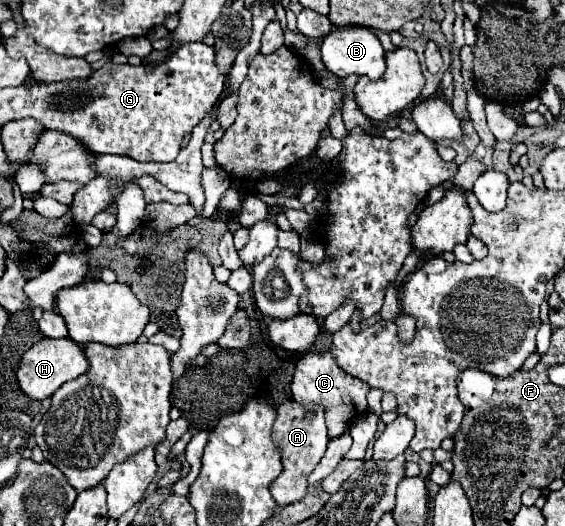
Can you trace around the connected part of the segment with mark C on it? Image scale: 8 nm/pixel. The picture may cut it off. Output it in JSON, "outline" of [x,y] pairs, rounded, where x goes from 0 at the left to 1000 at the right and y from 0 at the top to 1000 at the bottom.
{"outline":[[[586,669],[540,673],[540,677],[526,681],[526,688],[522,688],[522,711],[519,711],[519,726],[515,726],[519,760],[536,768],[543,779],[554,779],[561,768],[568,768],[575,776],[582,833],[593,833],[593,829],[604,829],[607,821],[614,821],[621,802],[650,783],[646,753],[653,741],[657,741],[653,730],[646,730],[642,722],[632,722],[611,707],[589,684]]]}

